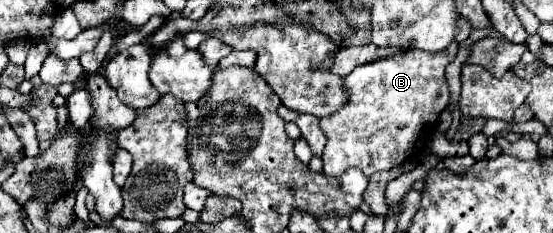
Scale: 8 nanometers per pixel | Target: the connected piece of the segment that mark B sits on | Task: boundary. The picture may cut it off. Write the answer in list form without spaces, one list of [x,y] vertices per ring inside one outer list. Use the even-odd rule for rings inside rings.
[[[451,43],[441,53],[401,51],[393,57],[355,67],[343,79],[347,101],[329,117],[319,119],[319,127],[327,137],[323,173],[339,177],[349,167],[357,167],[365,177],[371,177],[419,155],[425,149],[427,127],[433,125],[435,131],[441,111],[449,105],[451,93],[445,67],[455,59],[457,47],[457,43]]]

